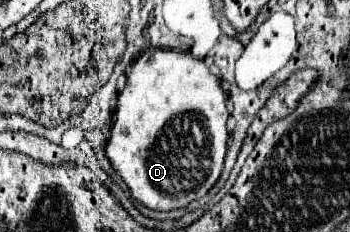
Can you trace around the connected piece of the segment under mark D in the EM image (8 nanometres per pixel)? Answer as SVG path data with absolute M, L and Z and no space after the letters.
M147 51L127 69L127 87L119 93L107 157L139 203L157 211L187 207L191 201L201 199L223 171L229 139L227 119L227 95L221 89L221 79L209 71L203 59L189 51Z

